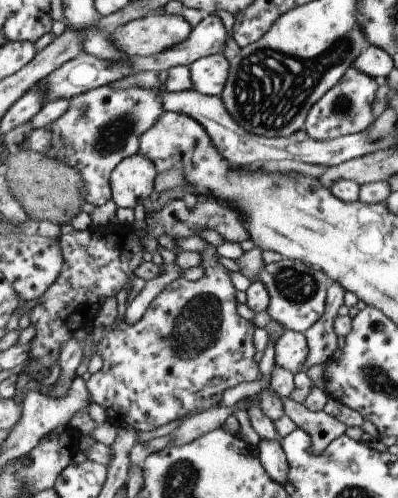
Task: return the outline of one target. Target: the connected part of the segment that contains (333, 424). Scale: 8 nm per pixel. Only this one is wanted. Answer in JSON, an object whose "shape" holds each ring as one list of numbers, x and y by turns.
{"shape":[[281,397,283,414,288,416,297,428,305,431,311,439,309,450,312,455,320,455,327,445,344,434,346,426,321,411,309,411,301,403,288,397]]}

